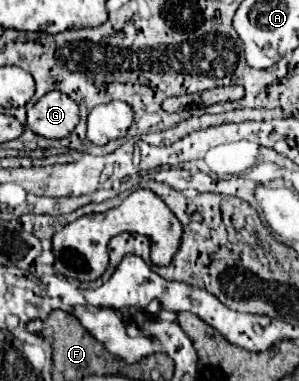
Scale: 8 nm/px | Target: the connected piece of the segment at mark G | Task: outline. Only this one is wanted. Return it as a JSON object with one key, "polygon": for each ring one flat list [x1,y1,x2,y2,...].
{"polygon":[[50,91,40,97,38,103,28,111,28,127,42,137,62,139,72,133,78,125,78,105,60,91]]}

